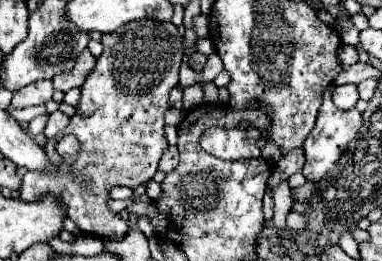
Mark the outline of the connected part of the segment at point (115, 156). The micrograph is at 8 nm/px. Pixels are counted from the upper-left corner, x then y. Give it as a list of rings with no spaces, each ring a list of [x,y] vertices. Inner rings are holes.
[[[140,19],[130,21],[122,25],[114,33],[102,35],[102,55],[96,61],[94,71],[88,75],[88,79],[82,85],[82,97],[76,105],[76,113],[70,117],[68,127],[60,131],[60,135],[76,135],[82,143],[80,153],[74,161],[76,175],[70,175],[68,171],[62,171],[60,175],[44,175],[28,171],[22,179],[20,199],[22,201],[40,201],[44,195],[52,193],[56,201],[66,207],[66,217],[70,217],[82,233],[96,235],[98,239],[114,239],[120,241],[128,231],[128,221],[122,221],[116,213],[112,213],[106,207],[106,201],[110,199],[110,187],[114,185],[126,185],[126,187],[138,187],[140,183],[152,179],[152,175],[158,169],[158,161],[168,147],[166,135],[164,135],[164,113],[170,109],[168,95],[178,85],[178,73],[182,65],[182,35],[178,33],[174,23],[154,21],[154,19]]]

